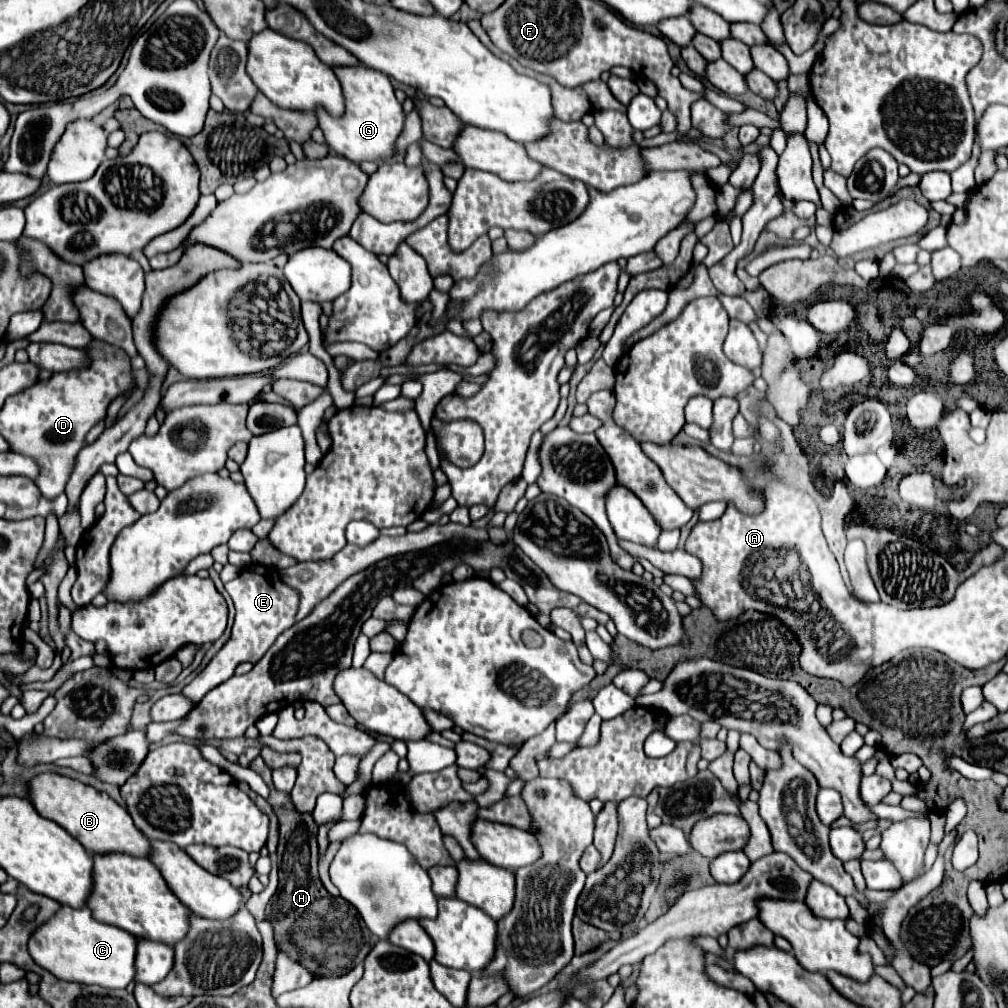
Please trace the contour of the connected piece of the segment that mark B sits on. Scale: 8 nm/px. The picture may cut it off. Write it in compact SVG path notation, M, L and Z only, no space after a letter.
M41 773L29 783L27 799L33 803L39 815L67 829L89 853L129 853L135 857L149 855L149 841L135 827L131 815L107 793L95 791L91 785L57 773Z

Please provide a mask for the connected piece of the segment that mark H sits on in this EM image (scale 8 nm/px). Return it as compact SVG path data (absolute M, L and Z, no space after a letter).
M257 757L251 763L251 769L257 771L263 777L263 781L271 787L271 795L269 795L267 803L273 807L273 811L279 819L279 845L277 845L279 889L265 909L265 921L269 921L275 929L275 941L277 941L279 951L287 953L293 961L299 961L305 969L309 969L309 973L313 977L341 977L363 961L363 957L367 955L367 943L373 941L373 935L369 935L369 931L363 929L363 921L351 903L347 903L341 897L337 897L337 899L331 897L327 893L327 889L321 885L317 867L315 867L317 865L317 825L313 823L313 817L297 815L297 811L293 811L293 807L289 805L289 795L275 791L273 781L271 781L271 769L263 763L261 757Z

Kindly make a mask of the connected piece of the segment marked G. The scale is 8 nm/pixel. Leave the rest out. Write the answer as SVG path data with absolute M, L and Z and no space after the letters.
M365 65L357 67L333 67L345 99L345 113L341 117L329 115L323 107L317 107L319 127L325 133L327 145L341 153L343 157L361 163L361 161L381 161L393 155L393 143L403 131L405 115L401 103L395 99L393 85L383 73L369 69Z

